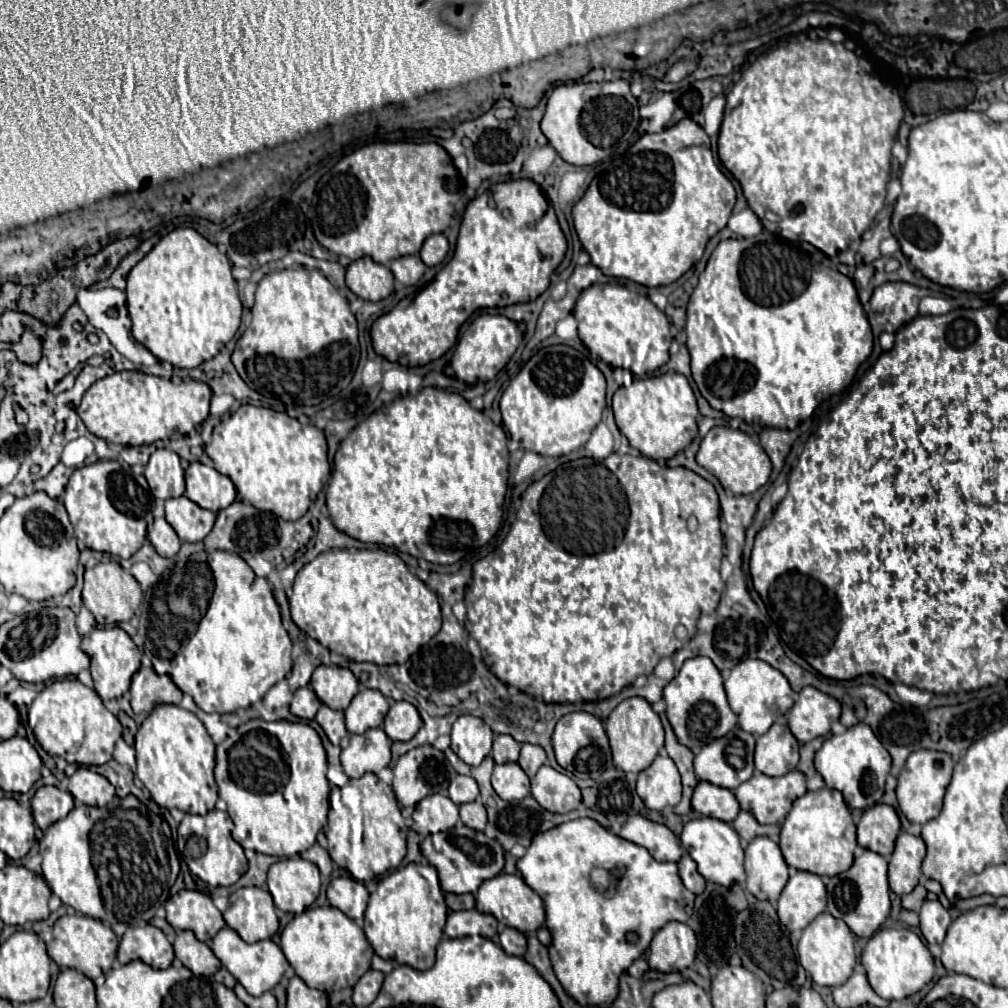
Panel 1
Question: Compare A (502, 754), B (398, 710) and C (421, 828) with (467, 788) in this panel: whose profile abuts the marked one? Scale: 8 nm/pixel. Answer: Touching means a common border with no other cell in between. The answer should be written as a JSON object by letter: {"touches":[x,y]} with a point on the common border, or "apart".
{"A":"apart","B":"apart","C":{"touches":[452,800]}}

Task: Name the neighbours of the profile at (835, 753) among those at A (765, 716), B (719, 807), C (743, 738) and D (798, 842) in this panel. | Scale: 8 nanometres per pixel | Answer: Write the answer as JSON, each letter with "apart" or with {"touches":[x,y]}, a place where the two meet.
{"A":"apart","B":"apart","C":"apart","D":{"touches":[842,798]}}

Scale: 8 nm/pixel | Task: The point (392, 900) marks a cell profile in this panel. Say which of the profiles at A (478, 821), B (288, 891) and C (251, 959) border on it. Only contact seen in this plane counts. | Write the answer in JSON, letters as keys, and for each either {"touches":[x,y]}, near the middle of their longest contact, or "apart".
{"A":"apart","B":"apart","C":"apart"}

